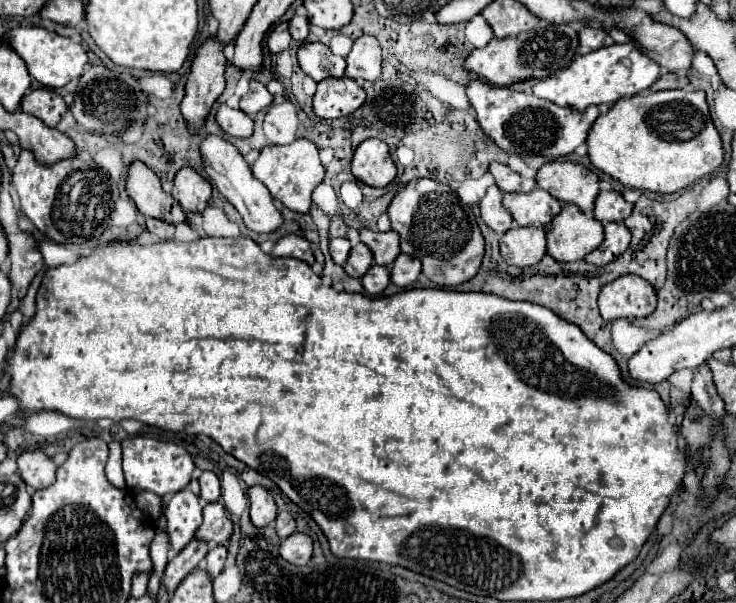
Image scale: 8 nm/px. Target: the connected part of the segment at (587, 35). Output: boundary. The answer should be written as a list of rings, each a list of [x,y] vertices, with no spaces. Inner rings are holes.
[[[586,25],[578,31],[578,39],[580,39],[580,45],[590,47],[590,49],[600,49],[604,45],[614,43],[614,39],[604,29],[596,29],[596,27],[590,27],[590,25]]]

